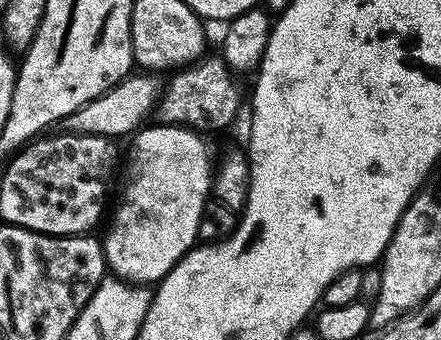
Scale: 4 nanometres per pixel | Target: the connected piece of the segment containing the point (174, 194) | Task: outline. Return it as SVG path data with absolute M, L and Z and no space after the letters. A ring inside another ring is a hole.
M145 126L131 140L132 168L128 171L128 188L116 211L112 232L102 239L108 271L115 278L135 285L159 285L176 264L181 263L184 256L197 246L199 223L204 219L204 210L214 191L214 159L212 163L212 151L204 140L207 138L187 127L150 126Z

